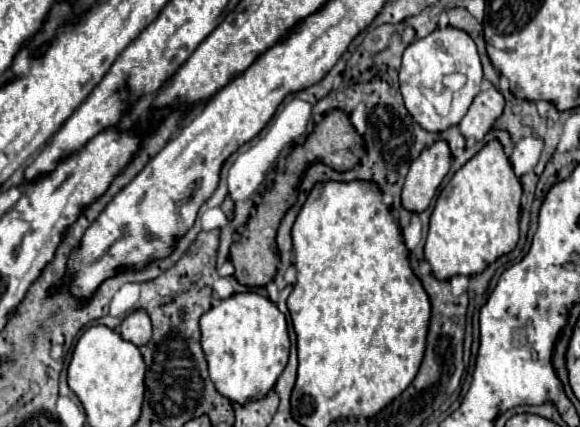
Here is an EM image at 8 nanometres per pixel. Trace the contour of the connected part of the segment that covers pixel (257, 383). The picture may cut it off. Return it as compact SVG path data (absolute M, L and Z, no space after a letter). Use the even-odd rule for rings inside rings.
M236 293L222 299L200 319L202 349L208 361L210 379L218 393L230 401L244 403L264 397L274 385L290 353L290 335L286 315L260 293Z

